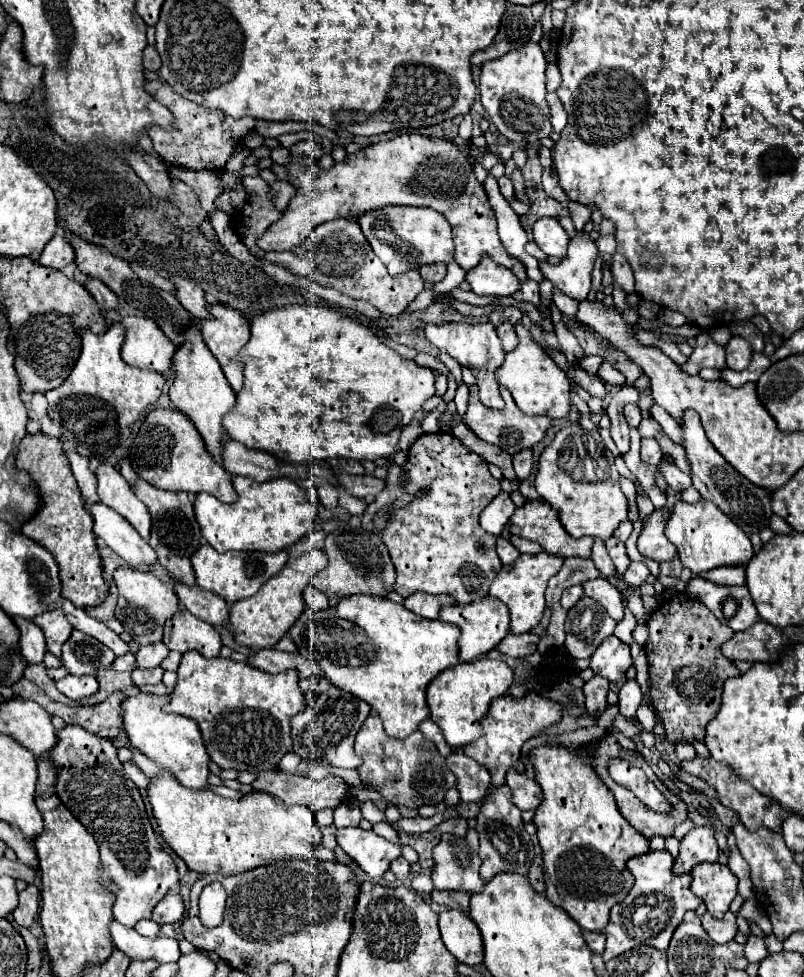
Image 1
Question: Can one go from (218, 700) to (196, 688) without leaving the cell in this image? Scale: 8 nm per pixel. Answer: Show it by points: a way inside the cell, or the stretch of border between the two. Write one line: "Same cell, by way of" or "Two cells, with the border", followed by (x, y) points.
Same cell, by way of (203, 698)

